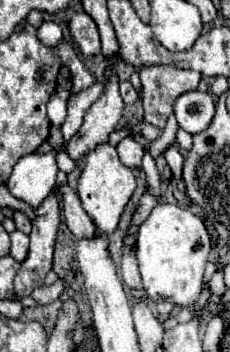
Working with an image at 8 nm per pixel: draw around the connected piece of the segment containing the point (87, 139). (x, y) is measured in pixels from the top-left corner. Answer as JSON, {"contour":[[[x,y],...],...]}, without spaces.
{"contour":[[[108,67],[104,71],[104,77],[106,77],[104,93],[90,107],[90,113],[86,113],[82,129],[66,145],[66,153],[74,161],[88,155],[90,149],[94,149],[94,145],[108,141],[108,135],[116,129],[116,125],[122,117],[124,101],[122,101],[120,91],[118,91],[118,75],[114,73],[112,67]]]}

